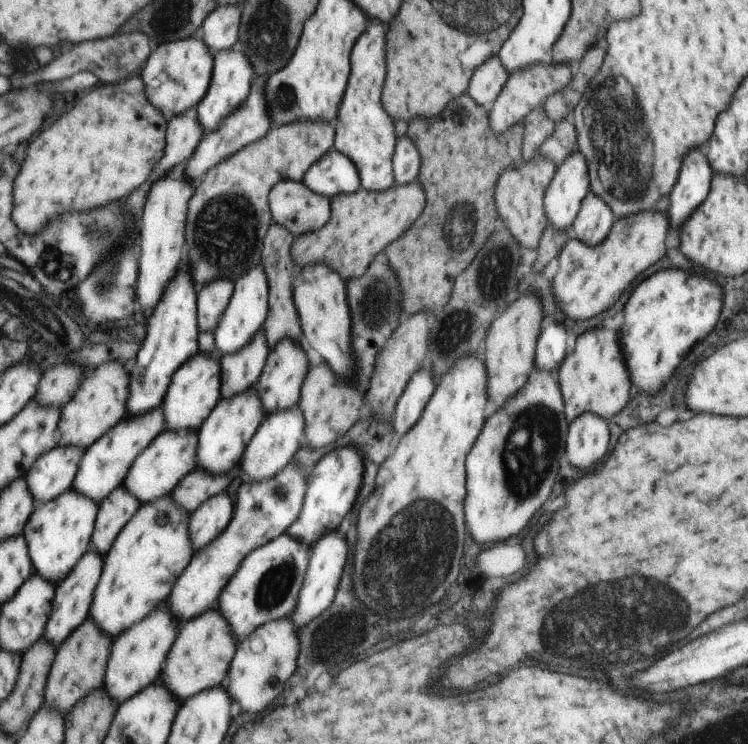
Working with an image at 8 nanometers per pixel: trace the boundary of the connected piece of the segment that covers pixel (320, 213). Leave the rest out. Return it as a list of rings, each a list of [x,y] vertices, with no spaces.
[[[283,180],[274,185],[269,192],[269,209],[275,224],[283,226],[291,236],[299,236],[313,230],[319,230],[330,217],[330,199],[311,192],[302,180]]]

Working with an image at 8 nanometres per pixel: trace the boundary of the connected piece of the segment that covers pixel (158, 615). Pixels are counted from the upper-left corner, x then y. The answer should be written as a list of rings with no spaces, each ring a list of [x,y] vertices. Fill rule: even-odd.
[[[159,606],[159,610],[155,610],[155,614],[147,618],[147,622],[135,624],[131,630],[127,630],[127,634],[121,634],[115,640],[103,686],[113,698],[113,702],[122,705],[129,698],[135,697],[135,694],[146,689],[157,676],[160,676],[161,664],[163,660],[166,660],[165,654],[170,652],[171,645],[178,636],[178,627],[179,624],[175,626],[173,618],[167,614],[165,606]]]

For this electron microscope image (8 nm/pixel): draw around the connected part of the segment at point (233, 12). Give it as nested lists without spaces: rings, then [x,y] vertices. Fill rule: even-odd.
[[[225,4],[216,6],[207,14],[202,23],[198,36],[206,44],[211,55],[217,54],[219,50],[227,50],[236,46],[238,40],[240,7],[237,4]]]

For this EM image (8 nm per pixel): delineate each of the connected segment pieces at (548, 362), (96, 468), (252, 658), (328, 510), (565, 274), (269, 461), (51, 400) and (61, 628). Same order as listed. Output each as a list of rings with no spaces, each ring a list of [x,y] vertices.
[[[549,322],[539,334],[538,345],[535,346],[535,368],[537,370],[555,371],[565,356],[567,334],[564,326]]]
[[[161,406],[141,416],[127,415],[117,426],[113,426],[107,434],[103,434],[97,442],[86,449],[72,488],[81,494],[87,494],[87,498],[95,500],[100,505],[111,492],[114,492],[115,488],[124,484],[137,457],[145,452],[157,434],[166,428]]]
[[[290,617],[266,622],[253,633],[237,642],[237,652],[231,659],[224,688],[233,702],[239,704],[241,712],[257,714],[263,712],[269,702],[281,694],[285,680],[293,674],[297,656],[297,636],[293,632]]]
[[[351,444],[332,449],[325,453],[307,473],[307,488],[303,496],[303,506],[299,510],[297,520],[291,524],[286,533],[312,547],[317,538],[321,538],[325,532],[336,530],[341,524],[341,519],[350,511],[353,500],[357,498],[361,488],[363,476],[363,454],[353,448]]]
[[[652,209],[615,219],[607,236],[595,246],[585,246],[577,238],[569,237],[558,254],[559,268],[551,279],[557,308],[573,322],[587,320],[607,310],[645,268],[663,256],[663,240],[667,230],[667,212]]]
[[[299,406],[277,410],[273,414],[267,414],[267,418],[258,426],[257,432],[250,438],[245,452],[240,459],[238,471],[244,480],[261,482],[267,478],[273,478],[285,465],[289,464],[293,454],[299,448],[303,432],[303,414]]]
[[[75,364],[53,366],[43,376],[39,385],[39,392],[34,400],[37,400],[37,404],[41,404],[45,408],[47,406],[57,406],[57,408],[62,409],[77,394],[84,381],[81,380],[83,370],[84,368],[75,366]]]
[[[95,552],[87,554],[87,558],[83,558],[83,562],[79,562],[79,570],[75,570],[75,574],[71,574],[71,578],[67,578],[65,584],[57,586],[57,596],[53,602],[53,612],[51,612],[51,620],[47,624],[47,630],[44,632],[45,638],[53,644],[53,646],[61,646],[89,616],[89,608],[93,602],[93,592],[95,586],[101,578],[103,572],[103,558],[97,556]]]

